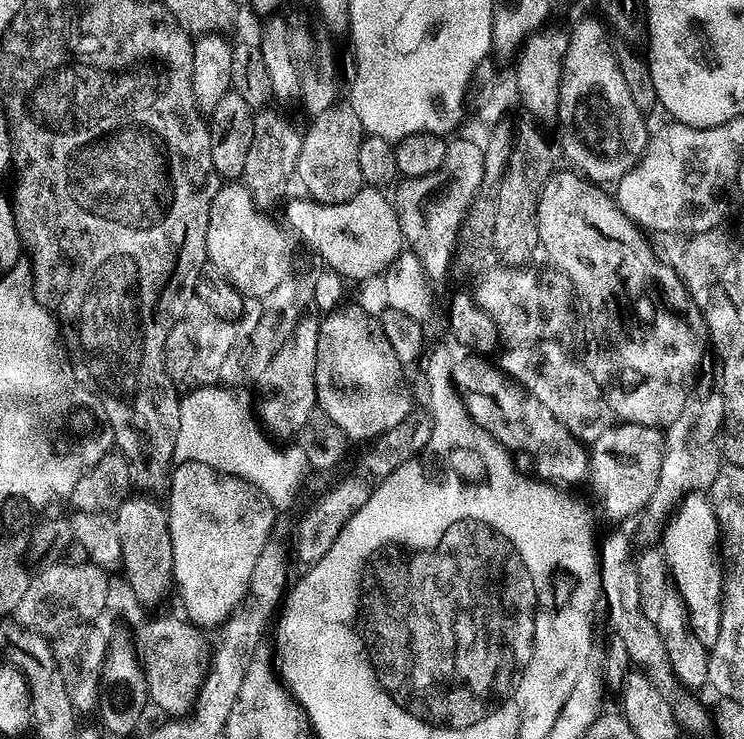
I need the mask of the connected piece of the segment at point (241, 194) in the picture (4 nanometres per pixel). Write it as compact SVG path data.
M242 182L221 183L218 194L214 194L214 202L210 202L206 226L207 263L225 276L246 298L252 296L265 298L283 279L286 279L290 271L288 244L284 241L285 229L283 227L280 229L268 216L271 215L258 207L252 197L252 191Z

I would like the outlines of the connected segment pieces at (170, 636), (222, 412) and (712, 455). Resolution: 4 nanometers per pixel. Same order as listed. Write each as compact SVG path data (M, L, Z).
M170 616L158 619L146 630L146 636L140 640L140 659L147 676L150 702L170 716L180 716L185 712L182 704L183 690L191 693L196 686L194 673L211 663L212 646L208 644L207 636L191 621Z
M196 386L189 396L185 395L180 402L180 429L178 442L174 450L176 464L186 462L202 462L222 474L230 474L234 478L253 484L268 499L273 509L288 507L296 496L296 490L309 471L308 459L303 447L288 448L279 452L270 439L269 433L262 427L257 413L254 411L254 400L244 392L227 392L224 388L213 386Z
M706 406L702 410L689 411L677 418L673 425L665 429L662 470L658 484L646 505L646 516L638 530L645 544L655 543L660 536L663 524L688 496L707 491L714 478L720 473L723 461L720 433L723 427L723 407Z

